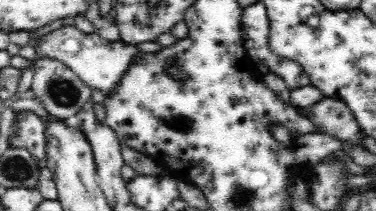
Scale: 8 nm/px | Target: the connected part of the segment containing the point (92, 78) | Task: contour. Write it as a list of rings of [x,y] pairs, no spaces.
[[[71,25],[50,32],[34,47],[36,58],[50,57],[63,62],[92,90],[100,90],[105,96],[108,96],[120,84],[120,78],[126,74],[130,66],[136,64],[136,56],[141,52],[136,45],[124,43],[122,40],[107,42],[95,33],[84,34]]]

